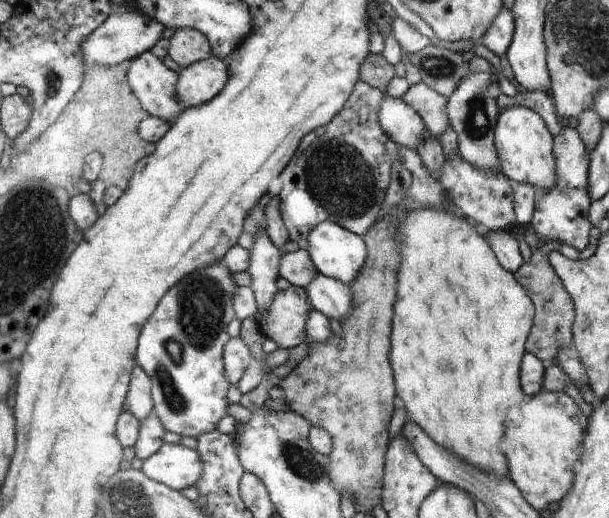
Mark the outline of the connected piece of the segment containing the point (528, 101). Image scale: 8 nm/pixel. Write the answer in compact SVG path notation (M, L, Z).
M519 89L515 96L507 96L501 94L497 98L498 110L506 110L506 108L514 108L514 106L524 106L528 110L537 111L539 115L545 120L546 126L556 136L562 126L557 119L556 106L553 99L547 93L538 91L524 91Z

